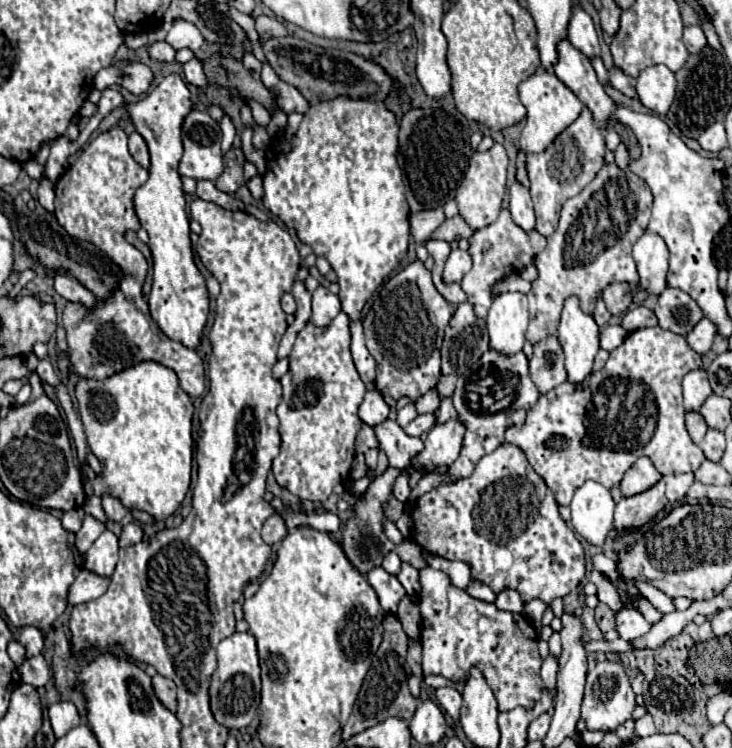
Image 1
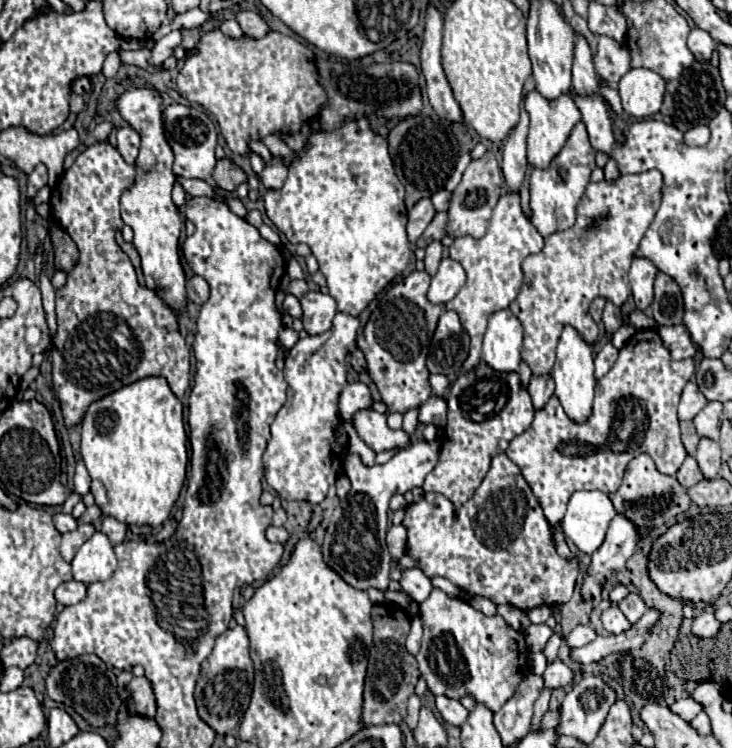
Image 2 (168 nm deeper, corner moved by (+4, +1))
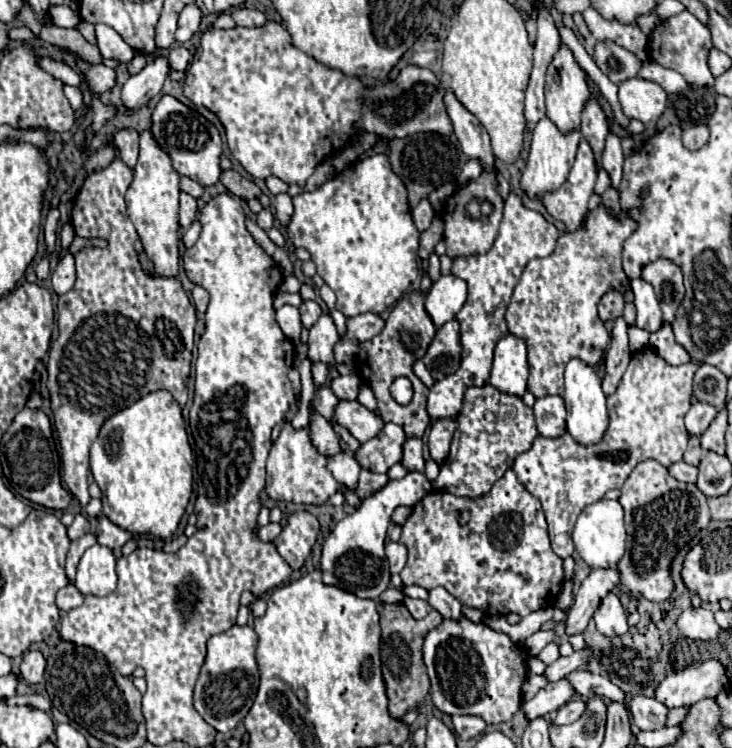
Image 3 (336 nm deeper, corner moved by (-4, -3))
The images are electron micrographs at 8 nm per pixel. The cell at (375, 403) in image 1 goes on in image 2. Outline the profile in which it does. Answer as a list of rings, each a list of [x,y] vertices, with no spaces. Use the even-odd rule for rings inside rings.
[[[362,382],[348,384],[342,390],[342,394],[340,394],[340,414],[348,422],[352,422],[354,412],[358,412],[358,410],[370,410],[372,404],[374,404],[374,400],[370,396],[370,390]]]

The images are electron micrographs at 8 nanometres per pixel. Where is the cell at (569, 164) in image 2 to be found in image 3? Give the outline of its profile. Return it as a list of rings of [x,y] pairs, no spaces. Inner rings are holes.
[[[580,140],[576,162],[570,170],[568,180],[552,194],[546,194],[542,198],[542,204],[546,206],[548,214],[560,222],[566,224],[568,232],[574,232],[580,228],[580,222],[586,216],[588,210],[588,198],[594,192],[596,184],[596,162],[594,154],[586,140]]]

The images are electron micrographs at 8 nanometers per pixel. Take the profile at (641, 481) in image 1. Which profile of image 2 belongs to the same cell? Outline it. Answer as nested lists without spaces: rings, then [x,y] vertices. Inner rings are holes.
[[[638,454],[628,464],[622,486],[614,494],[612,504],[614,504],[616,512],[620,512],[626,518],[630,518],[632,522],[636,522],[642,528],[642,534],[646,534],[652,526],[658,526],[658,524],[674,518],[676,514],[688,510],[690,498],[674,476],[666,476],[656,470],[656,466],[648,454]]]

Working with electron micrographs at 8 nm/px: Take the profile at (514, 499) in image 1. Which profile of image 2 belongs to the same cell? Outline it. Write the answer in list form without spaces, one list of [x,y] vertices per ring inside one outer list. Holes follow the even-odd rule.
[[[506,454],[494,456],[480,488],[466,504],[462,504],[460,510],[456,510],[456,506],[450,504],[446,496],[428,492],[420,502],[414,502],[406,508],[402,524],[408,530],[406,554],[420,560],[418,568],[426,576],[444,576],[470,596],[484,596],[494,604],[512,604],[520,610],[566,604],[572,598],[580,576],[580,558],[576,554],[572,554],[572,558],[562,558],[556,552],[550,534],[550,522],[546,520],[538,498],[524,480],[520,468]]]

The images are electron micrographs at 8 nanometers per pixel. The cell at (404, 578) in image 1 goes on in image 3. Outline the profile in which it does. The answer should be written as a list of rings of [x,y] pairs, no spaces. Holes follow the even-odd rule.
[[[434,588],[430,590],[430,598],[428,598],[430,606],[434,610],[438,610],[444,618],[450,618],[450,620],[462,620],[464,614],[462,614],[462,604],[450,594],[446,592],[444,588]]]

